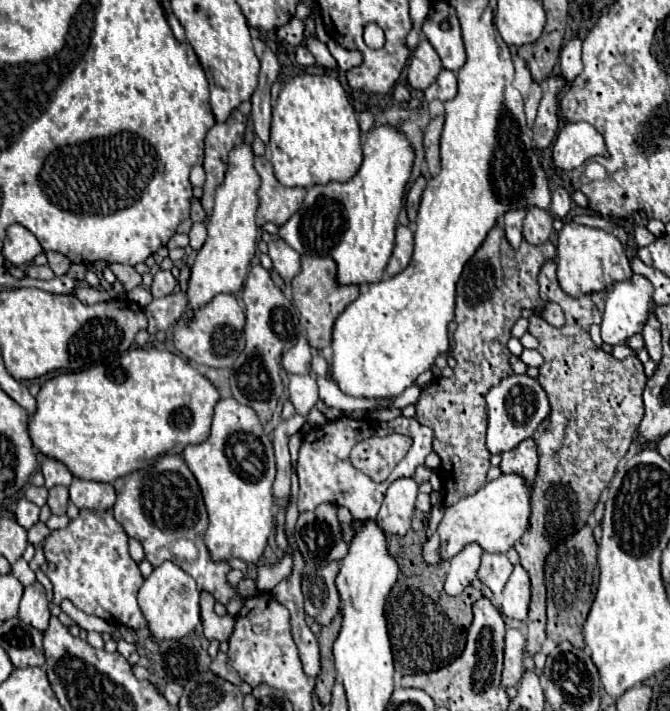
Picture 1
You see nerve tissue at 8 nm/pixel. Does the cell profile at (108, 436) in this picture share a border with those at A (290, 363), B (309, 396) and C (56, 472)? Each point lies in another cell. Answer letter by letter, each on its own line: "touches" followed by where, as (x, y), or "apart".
A: apart
B: apart
C: touches (61, 463)

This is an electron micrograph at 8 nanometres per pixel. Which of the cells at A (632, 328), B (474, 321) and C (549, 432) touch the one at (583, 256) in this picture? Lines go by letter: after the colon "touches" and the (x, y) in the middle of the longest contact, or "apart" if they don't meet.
A: touches (620, 280)
B: touches (556, 250)
C: touches (562, 288)

